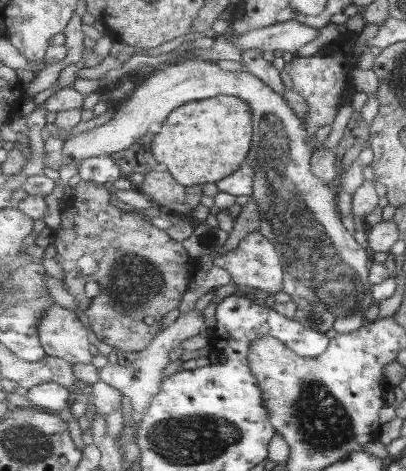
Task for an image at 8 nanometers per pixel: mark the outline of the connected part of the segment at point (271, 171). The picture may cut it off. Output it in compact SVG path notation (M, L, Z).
M203 58L178 60L168 63L166 66L155 70L152 74L139 80L136 91L120 103L116 108L117 116L109 123L79 136L73 140L67 139L63 149L64 163L75 163L78 167L87 159L99 156L112 156L113 153L125 151L133 147L139 139L149 133L151 123L162 123L169 118L173 111L178 110L190 102L197 102L202 99L211 99L219 95L234 96L250 103L254 113L253 146L251 147L249 163L255 168L255 190L252 197L259 204L261 212L260 231L278 249L284 265L283 292L287 293L291 301L295 297L308 299L315 303L324 303L329 311L332 311L337 318L363 314L374 302L373 283L370 280L370 269L372 268L369 253L365 247L357 243L355 236L347 231L347 227L341 221L341 213L337 208L337 196L333 189L319 179L311 167L312 156L314 155L307 139L308 129L304 120L299 119L294 109L284 97L274 91L258 76L247 71L225 71L215 61Z

